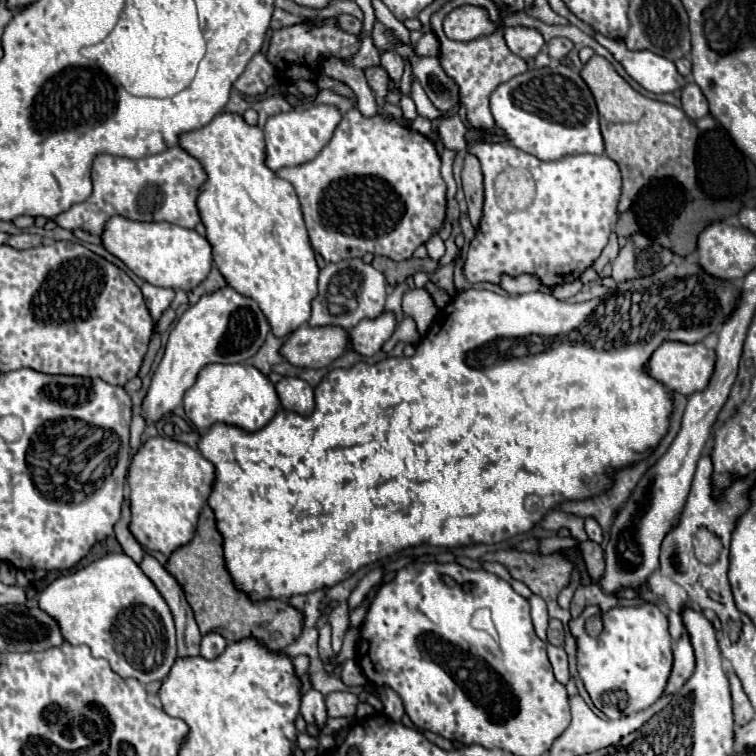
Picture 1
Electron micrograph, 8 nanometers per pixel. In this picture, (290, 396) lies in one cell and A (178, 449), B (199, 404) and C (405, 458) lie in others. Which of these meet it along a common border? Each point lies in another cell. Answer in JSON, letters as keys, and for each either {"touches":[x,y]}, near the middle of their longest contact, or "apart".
{"A":"apart","B":{"touches":[278,395]},"C":{"touches":[297,414]}}

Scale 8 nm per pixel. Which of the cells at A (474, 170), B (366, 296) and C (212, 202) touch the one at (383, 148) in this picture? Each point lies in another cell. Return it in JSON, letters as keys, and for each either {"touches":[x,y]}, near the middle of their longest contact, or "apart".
{"A":"apart","B":{"touches":[344,259]},"C":{"touches":[300,209]}}

